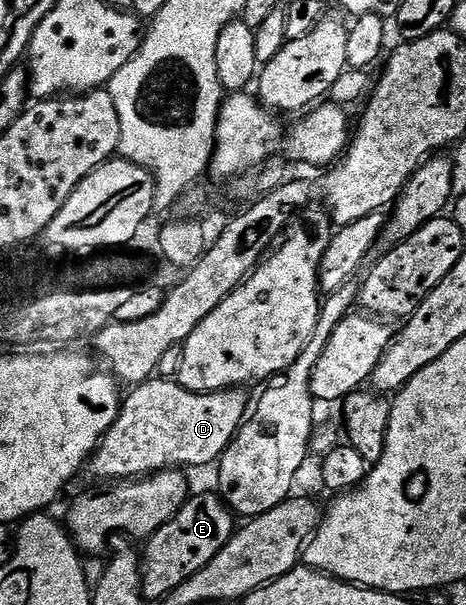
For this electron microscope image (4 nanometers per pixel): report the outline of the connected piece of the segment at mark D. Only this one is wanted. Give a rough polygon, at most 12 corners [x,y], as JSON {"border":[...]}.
{"border":[[241,387],[128,392],[87,462],[101,483],[220,462]]}

